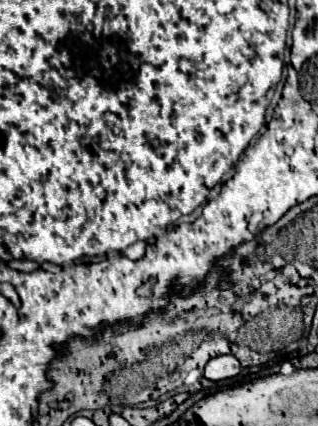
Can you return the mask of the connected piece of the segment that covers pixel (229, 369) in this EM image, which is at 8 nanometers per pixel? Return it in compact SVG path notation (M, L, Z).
M217 356L217 358L207 362L205 378L217 382L217 380L225 380L225 378L237 376L239 370L241 370L241 366L239 366L239 360L235 356Z

